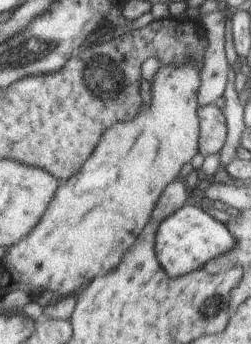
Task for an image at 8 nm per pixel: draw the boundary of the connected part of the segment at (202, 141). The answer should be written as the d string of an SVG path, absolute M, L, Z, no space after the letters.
M215 104L200 106L199 117L199 148L204 157L216 155L223 148L227 138L227 121L224 114Z

